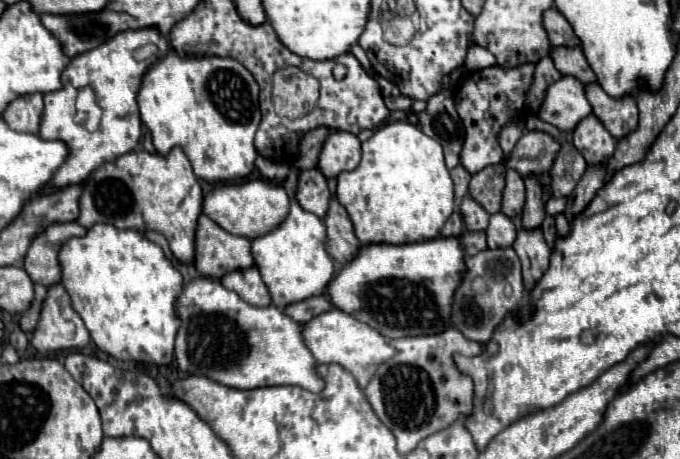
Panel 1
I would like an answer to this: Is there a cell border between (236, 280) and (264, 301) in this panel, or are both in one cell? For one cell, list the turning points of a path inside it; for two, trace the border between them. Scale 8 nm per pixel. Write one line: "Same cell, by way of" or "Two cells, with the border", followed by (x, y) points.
Same cell, by way of (260, 302)

